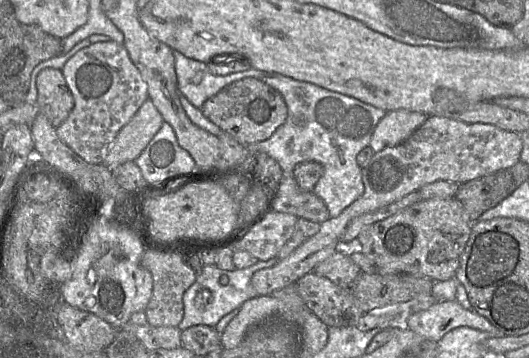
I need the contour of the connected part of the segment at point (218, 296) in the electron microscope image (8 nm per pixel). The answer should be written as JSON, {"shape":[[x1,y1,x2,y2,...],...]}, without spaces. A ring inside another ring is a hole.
{"shape":[[277,257,267,261,259,260,252,266,243,269,236,268,233,271,222,270,215,265,205,265,201,274,196,275,195,282,183,294,184,315,177,327,182,331,195,325,207,325,214,327,215,330,221,334,228,323,238,314,242,304,248,299,258,296,251,284,251,278,255,272,261,269,271,268,279,261,281,260,277,259],[203,289,209,290,211,296,205,308,198,309,194,305,194,300,196,295]]}

